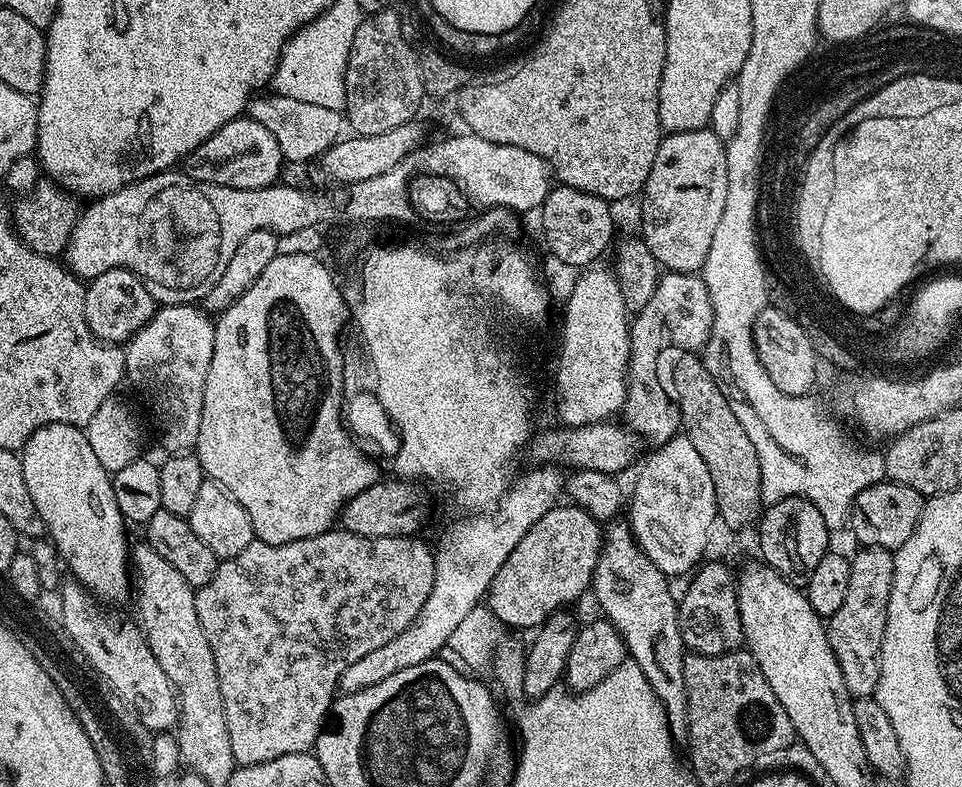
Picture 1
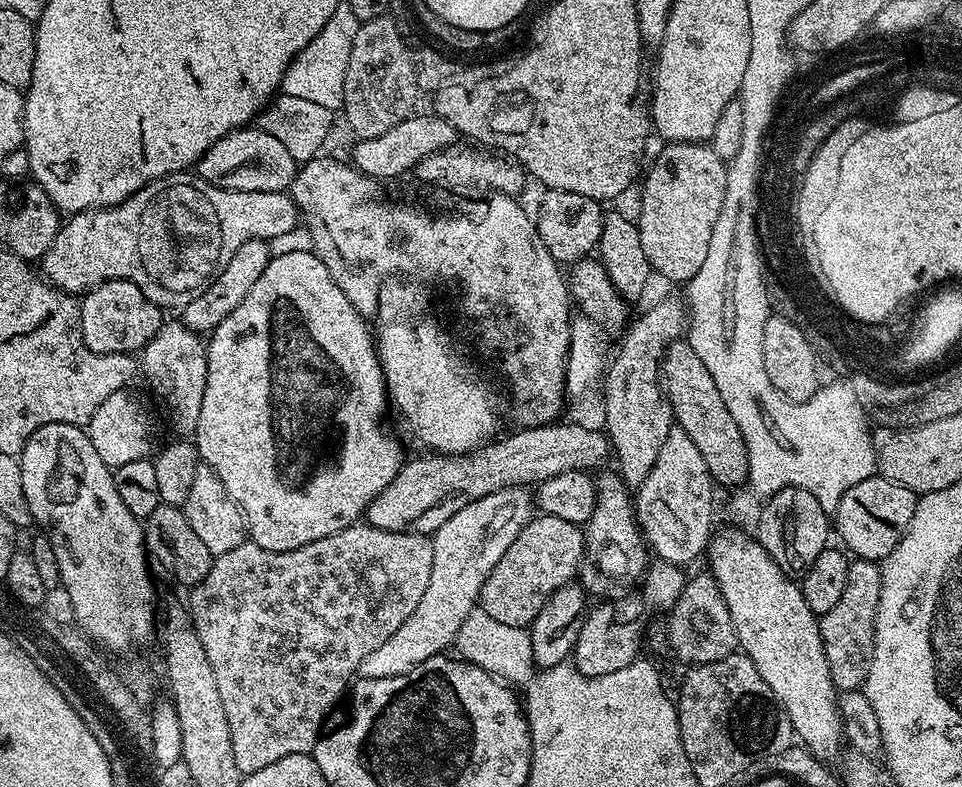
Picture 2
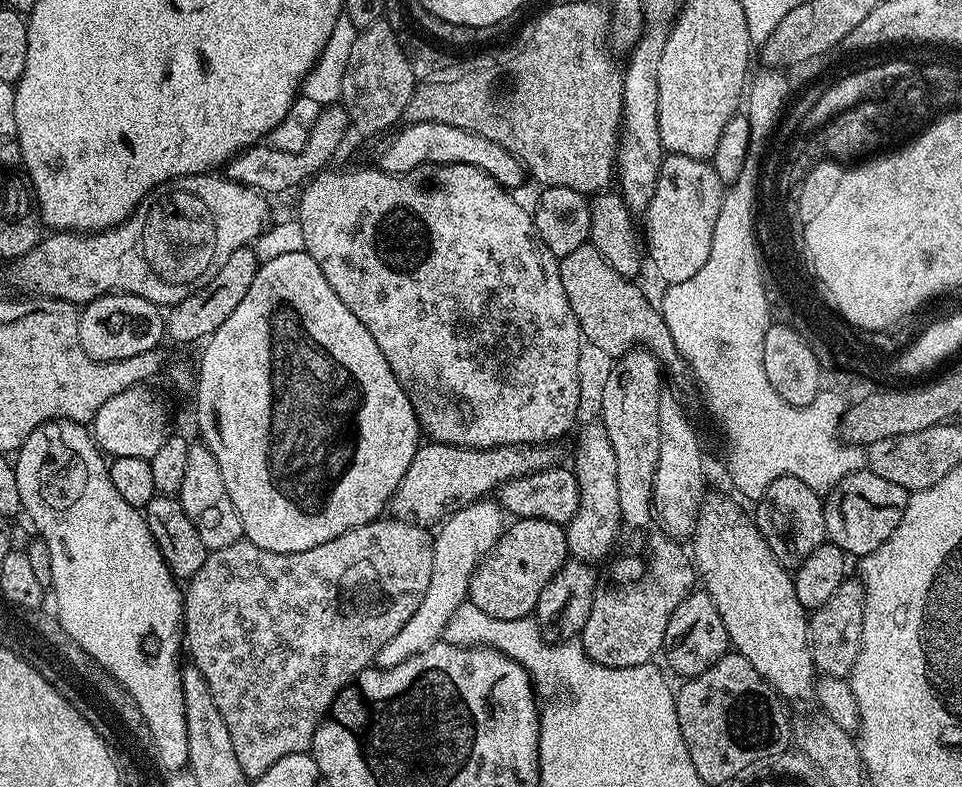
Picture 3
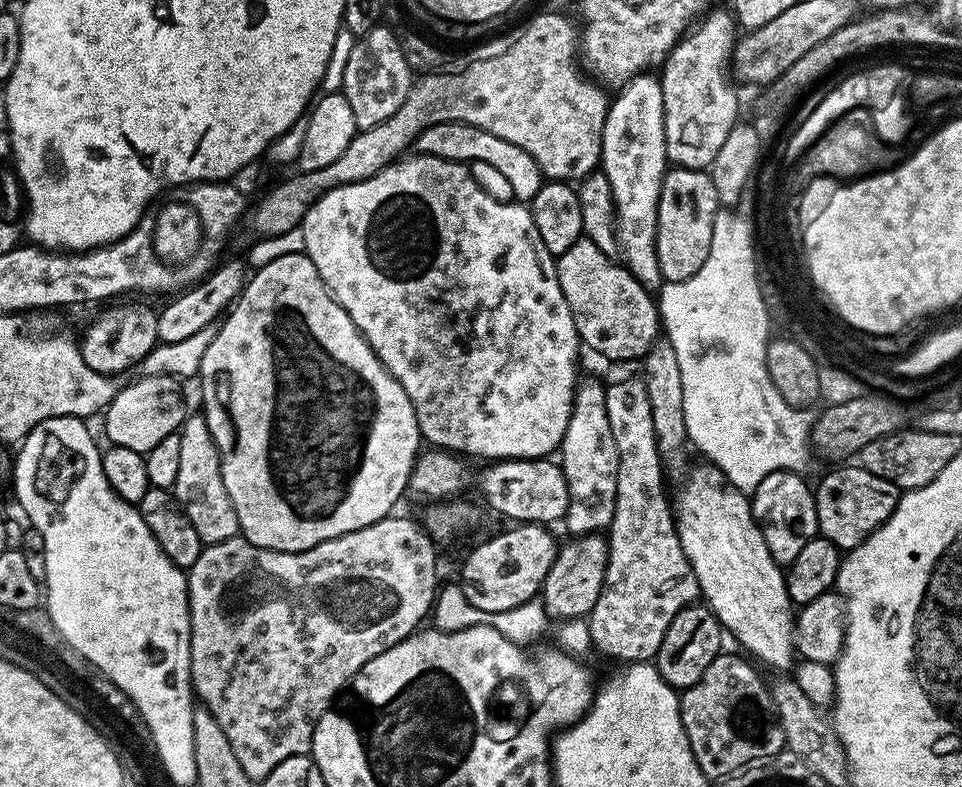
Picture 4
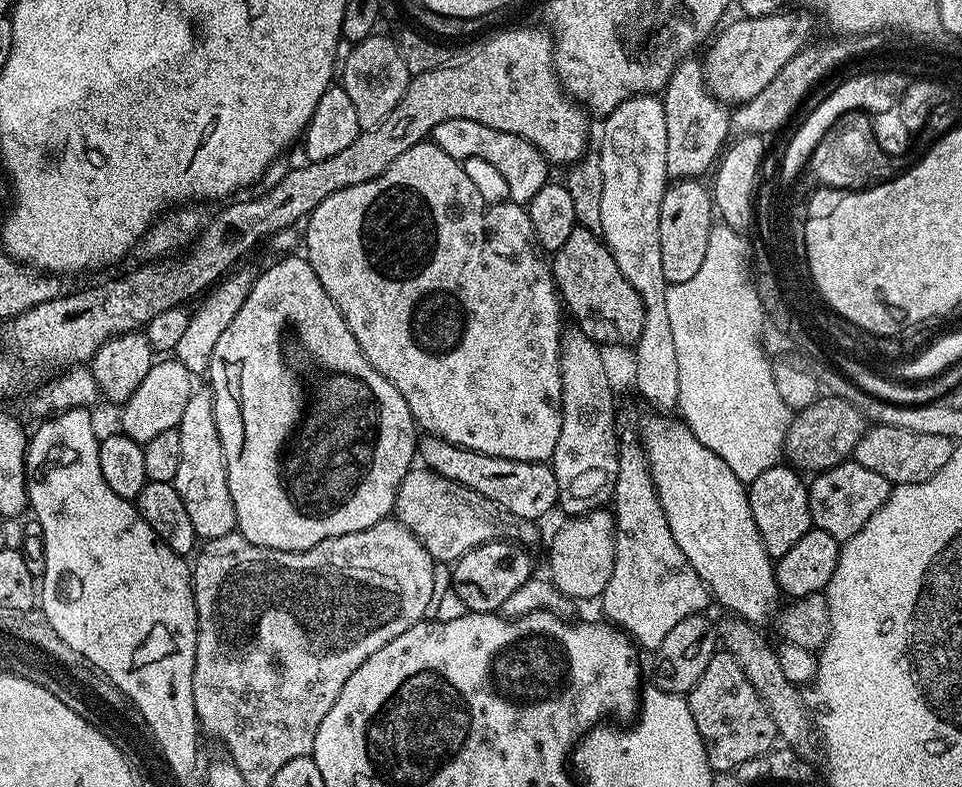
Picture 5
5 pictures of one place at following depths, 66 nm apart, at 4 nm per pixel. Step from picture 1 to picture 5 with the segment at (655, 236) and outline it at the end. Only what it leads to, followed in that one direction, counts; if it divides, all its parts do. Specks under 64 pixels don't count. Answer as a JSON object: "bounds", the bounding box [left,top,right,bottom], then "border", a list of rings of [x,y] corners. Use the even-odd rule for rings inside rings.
{"bounds":[658,178,714,284],"border":[[[689,178],[669,183],[662,198],[662,210],[658,218],[662,274],[666,274],[669,284],[689,281],[701,268],[713,223],[714,201],[709,185],[703,179]]]}

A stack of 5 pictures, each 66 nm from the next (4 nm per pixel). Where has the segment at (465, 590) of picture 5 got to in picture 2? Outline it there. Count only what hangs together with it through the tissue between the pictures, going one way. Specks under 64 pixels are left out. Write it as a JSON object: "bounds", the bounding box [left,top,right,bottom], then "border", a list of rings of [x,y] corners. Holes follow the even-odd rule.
{"bounds":[479,515,584,628],"border":[[[533,515],[522,534],[510,542],[510,550],[498,558],[498,566],[490,570],[490,578],[486,578],[480,591],[479,611],[505,626],[528,628],[553,594],[577,579],[583,557],[584,529],[581,525],[566,522],[566,518]]]}

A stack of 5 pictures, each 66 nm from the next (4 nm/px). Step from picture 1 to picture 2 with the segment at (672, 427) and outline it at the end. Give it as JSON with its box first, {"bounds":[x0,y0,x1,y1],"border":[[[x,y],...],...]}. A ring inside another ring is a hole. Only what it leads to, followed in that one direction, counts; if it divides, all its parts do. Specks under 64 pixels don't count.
{"bounds":[602,300,686,490],"border":[[[672,300],[661,308],[650,309],[641,320],[633,319],[623,333],[625,336],[620,344],[620,353],[616,361],[613,364],[611,361],[607,367],[602,382],[605,392],[602,428],[614,456],[620,459],[620,478],[632,490],[639,489],[646,474],[650,474],[654,462],[658,462],[658,450],[662,450],[662,442],[666,442],[666,434],[674,426],[672,406],[662,387],[660,365],[664,359],[664,349],[682,332],[686,308],[681,301],[680,304]]]}

